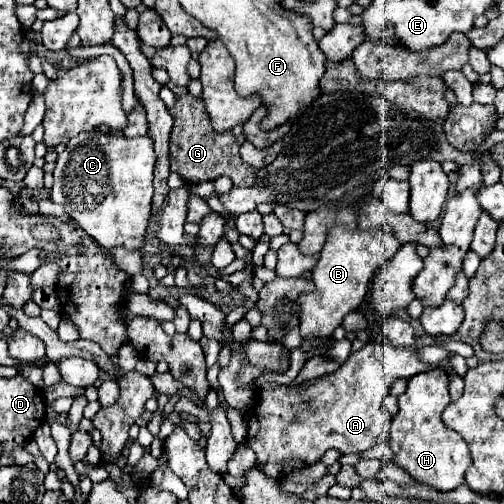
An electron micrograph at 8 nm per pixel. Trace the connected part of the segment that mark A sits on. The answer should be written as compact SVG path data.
M369 342L359 352L353 352L349 360L341 364L341 368L335 374L309 380L307 384L301 384L295 388L291 386L271 388L269 384L263 386L261 388L261 414L257 416L257 410L255 414L249 414L251 422L247 424L247 438L249 438L247 442L257 454L257 468L265 472L267 476L279 480L283 474L289 474L297 468L317 462L329 448L335 448L341 454L357 454L357 452L365 452L377 446L379 442L383 442L383 436L389 436L393 416L382 409L382 405L385 394L391 392L393 382L399 378L409 380L411 376L425 372L425 370L433 370L433 368L441 368L449 376L453 372L453 366L447 360L437 362L437 364L427 364L419 360L415 348L409 350L409 348L395 348L395 346L381 344L381 342Z

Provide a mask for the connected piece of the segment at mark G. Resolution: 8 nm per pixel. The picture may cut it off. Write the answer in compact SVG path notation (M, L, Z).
M177 96L175 106L169 110L173 116L171 130L171 172L177 172L185 184L193 186L205 180L215 180L219 176L229 176L235 186L255 184L257 170L245 164L237 152L237 140L233 132L217 134L213 132L205 104L195 96Z

